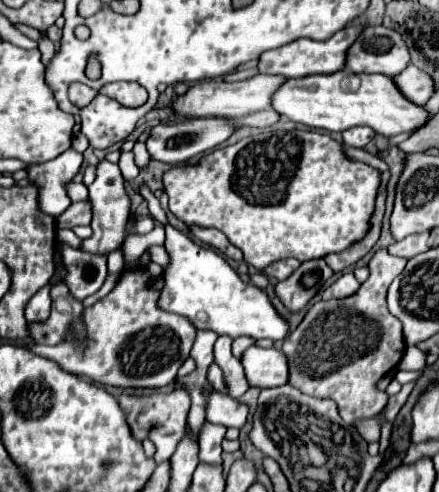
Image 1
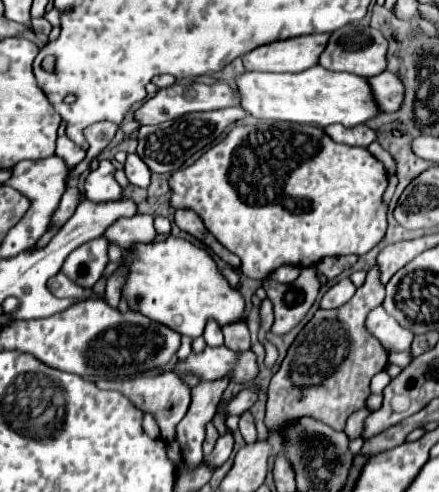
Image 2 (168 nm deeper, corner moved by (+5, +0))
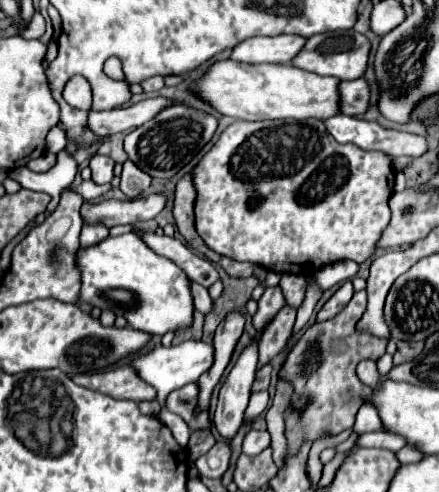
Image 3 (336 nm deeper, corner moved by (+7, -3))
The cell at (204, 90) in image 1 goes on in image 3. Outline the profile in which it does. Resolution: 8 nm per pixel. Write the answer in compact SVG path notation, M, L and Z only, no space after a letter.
M150 97L146 101L134 103L130 107L120 107L112 111L90 111L88 113L88 127L96 135L114 135L120 131L136 129L148 121L152 121L160 111L164 111L170 105L176 105L178 101L168 97Z

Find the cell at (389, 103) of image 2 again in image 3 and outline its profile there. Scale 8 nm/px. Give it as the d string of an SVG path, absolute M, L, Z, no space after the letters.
M364 77L354 81L342 81L340 83L340 111L344 115L360 115L368 111L370 105L370 85Z

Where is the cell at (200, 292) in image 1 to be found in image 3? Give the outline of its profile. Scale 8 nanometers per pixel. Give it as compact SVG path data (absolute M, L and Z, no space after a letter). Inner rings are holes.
M126 233L120 237L108 237L92 249L80 249L76 263L82 273L82 297L80 301L92 307L112 309L116 315L124 315L130 327L164 335L168 331L186 329L194 321L194 301L192 301L192 279L168 257L156 255L148 245L144 245L136 233ZM112 291L130 291L132 299L122 303L112 299Z

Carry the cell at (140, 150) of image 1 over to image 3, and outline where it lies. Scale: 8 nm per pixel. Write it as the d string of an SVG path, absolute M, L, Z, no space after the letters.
M130 159L124 161L124 169L122 169L122 181L120 181L120 189L126 197L134 199L140 193L144 193L150 187L152 177L148 173L144 173L140 167L136 167Z

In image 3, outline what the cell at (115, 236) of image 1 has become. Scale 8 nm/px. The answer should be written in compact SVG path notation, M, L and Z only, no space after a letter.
M94 155L90 159L90 169L92 169L92 181L98 185L108 183L114 177L114 161L110 157Z

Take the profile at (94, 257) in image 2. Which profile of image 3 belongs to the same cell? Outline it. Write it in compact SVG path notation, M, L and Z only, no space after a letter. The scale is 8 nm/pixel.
M84 225L80 235L80 249L88 249L108 237L108 229L104 225Z

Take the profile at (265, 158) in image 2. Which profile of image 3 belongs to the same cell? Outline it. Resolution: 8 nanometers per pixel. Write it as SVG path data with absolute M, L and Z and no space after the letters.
M280 119L278 121L234 121L220 135L220 139L212 145L212 149L200 159L200 163L192 169L192 183L196 187L196 231L212 251L226 255L226 257L232 257L234 261L250 261L254 265L268 269L268 271L296 273L296 275L310 277L316 271L320 271L322 267L336 263L336 261L350 259L350 261L362 263L376 251L380 235L384 233L384 229L388 227L388 221L390 221L388 199L390 199L392 187L394 187L394 171L392 171L392 165L384 153L370 153L370 151L364 151L356 145L338 143L336 139L330 137L324 123L320 123L318 119L306 119L306 121L294 121L294 119L286 119L286 121L280 121Z

